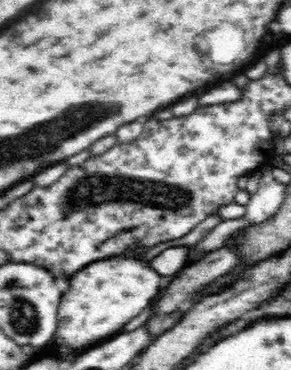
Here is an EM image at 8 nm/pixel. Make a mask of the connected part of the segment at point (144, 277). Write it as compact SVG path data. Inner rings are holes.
M133 254L89 264L85 270L79 270L73 280L69 278L69 290L63 294L58 306L55 346L85 350L97 342L113 338L129 320L149 306L153 294L159 290L159 284L161 276L151 270L147 262L135 260Z

